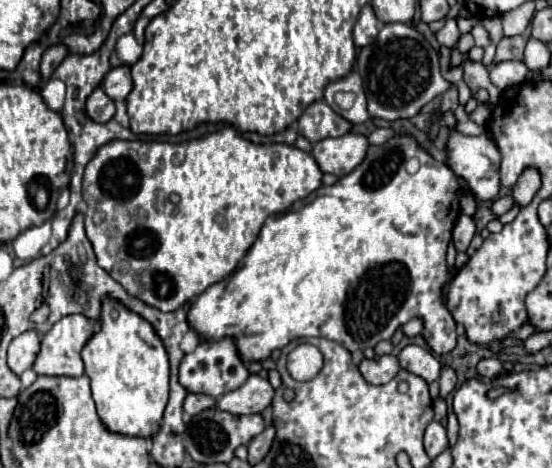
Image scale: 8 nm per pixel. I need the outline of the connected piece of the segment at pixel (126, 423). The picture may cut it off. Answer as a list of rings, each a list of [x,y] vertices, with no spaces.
[[[106,297],[102,299],[98,331],[94,331],[94,335],[84,345],[82,361],[86,365],[86,375],[92,383],[92,397],[96,401],[102,423],[114,433],[132,437],[154,437],[160,429],[162,413],[168,403],[168,355],[154,327],[150,327],[150,323],[138,313],[126,309],[118,299]]]

